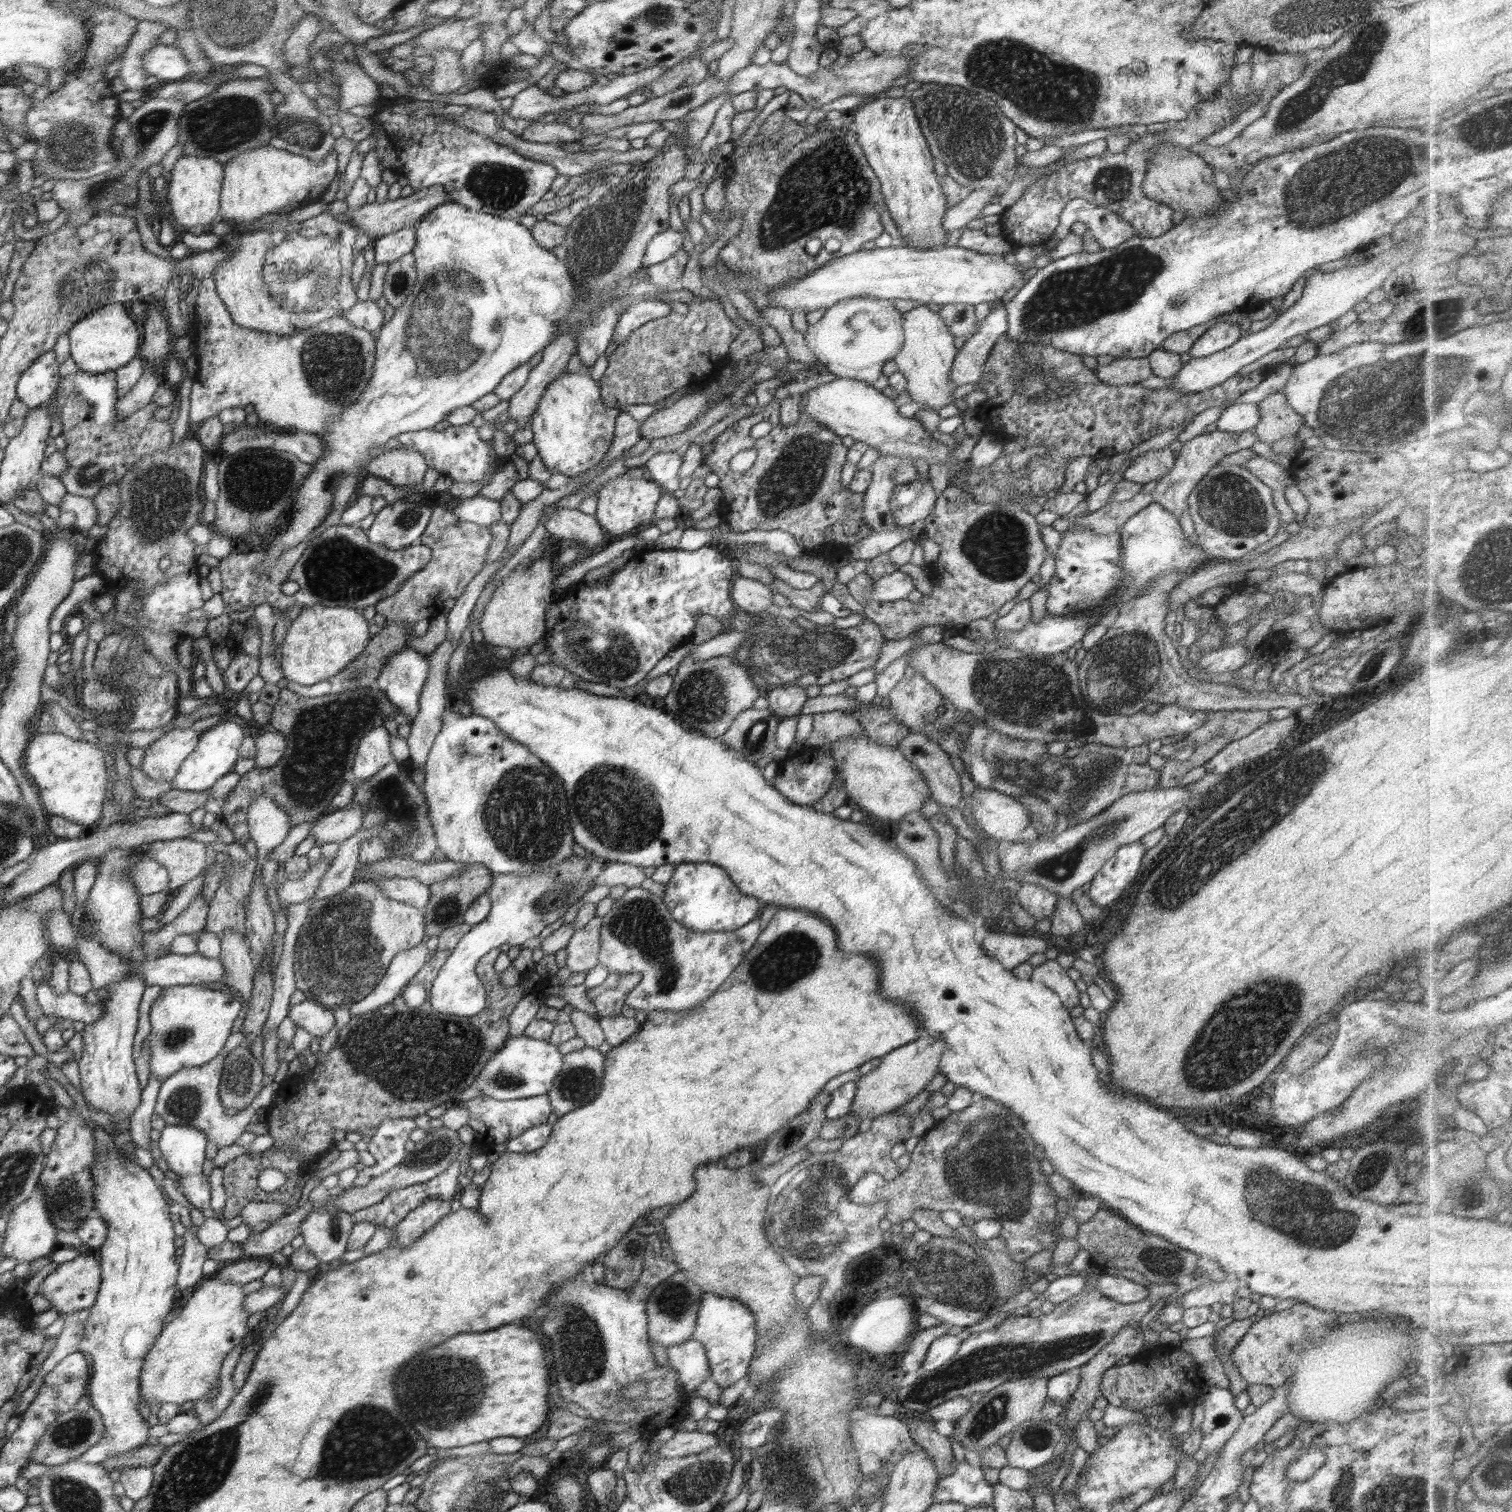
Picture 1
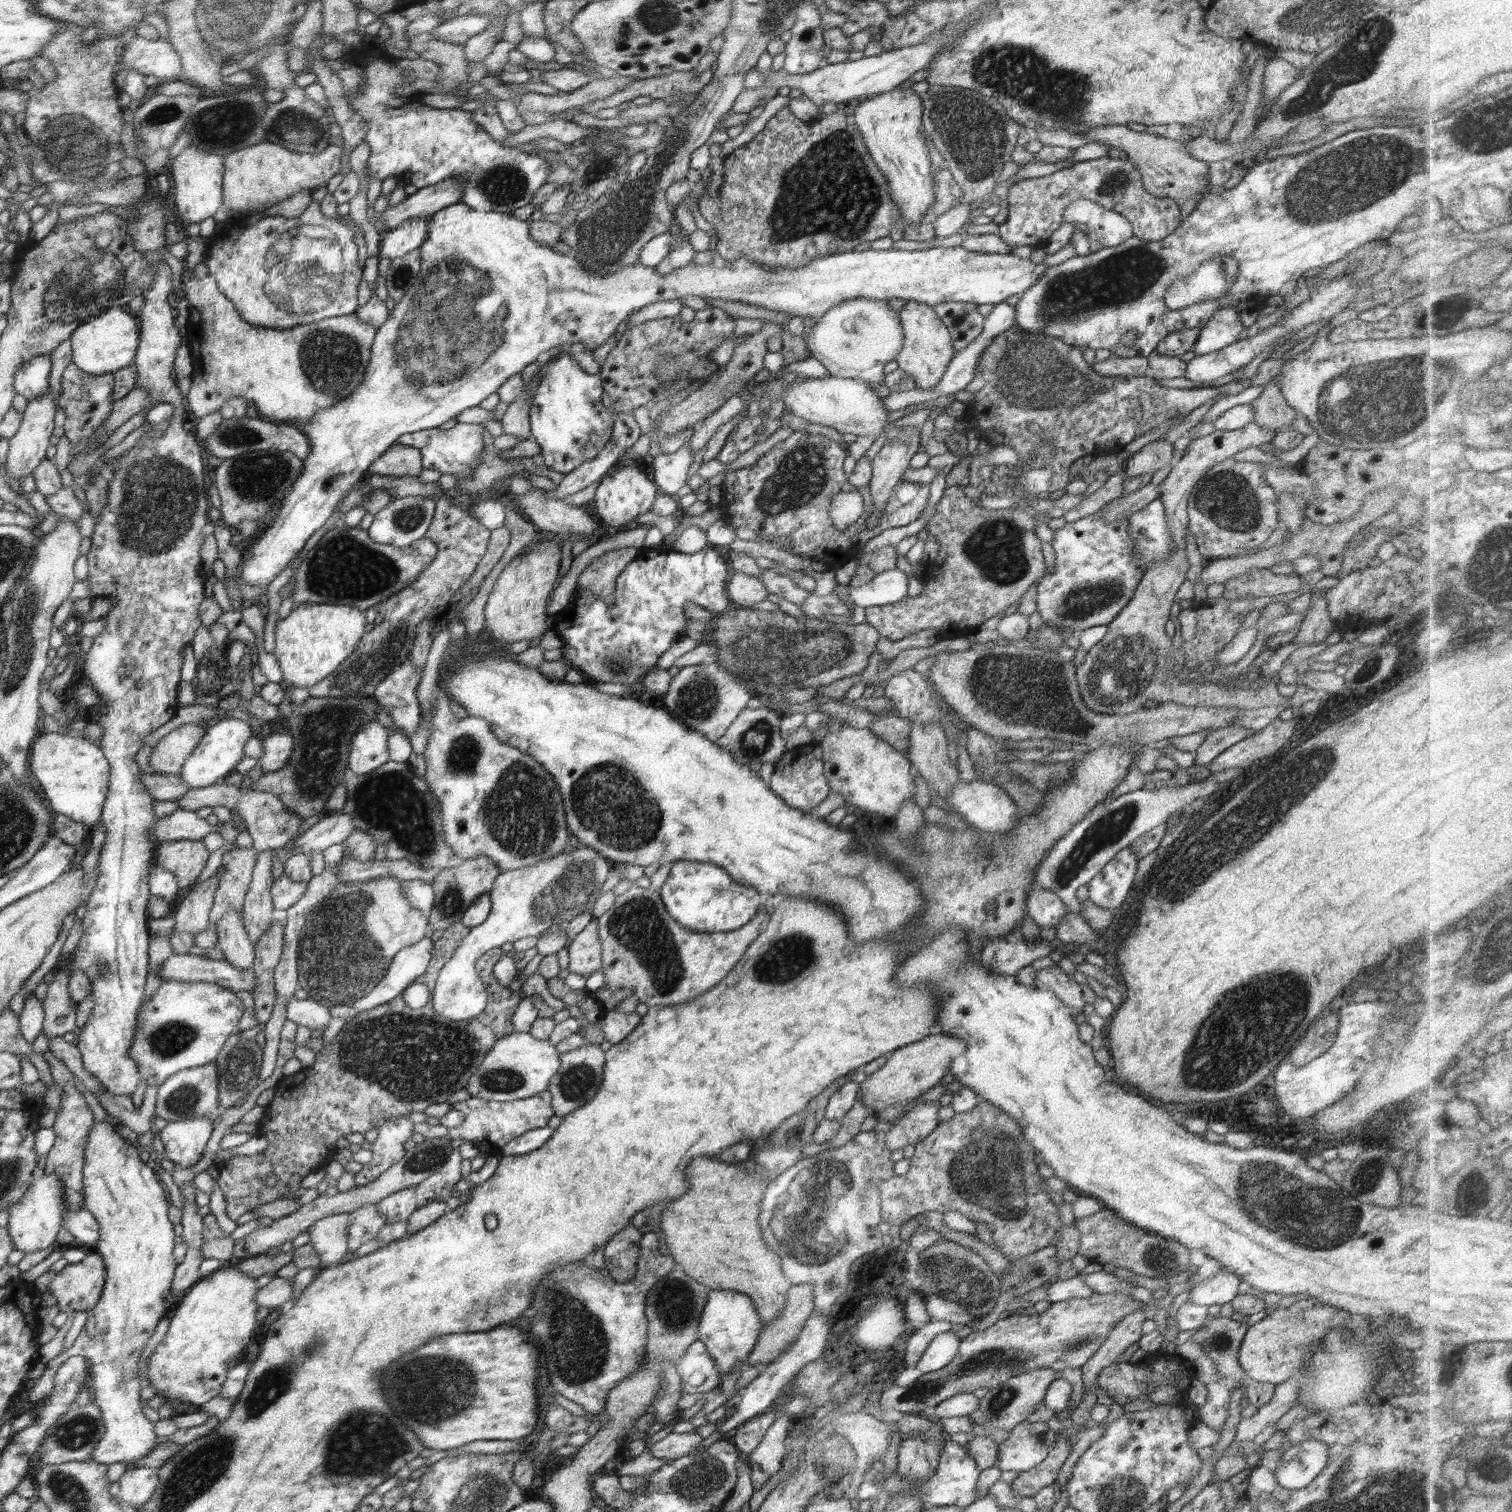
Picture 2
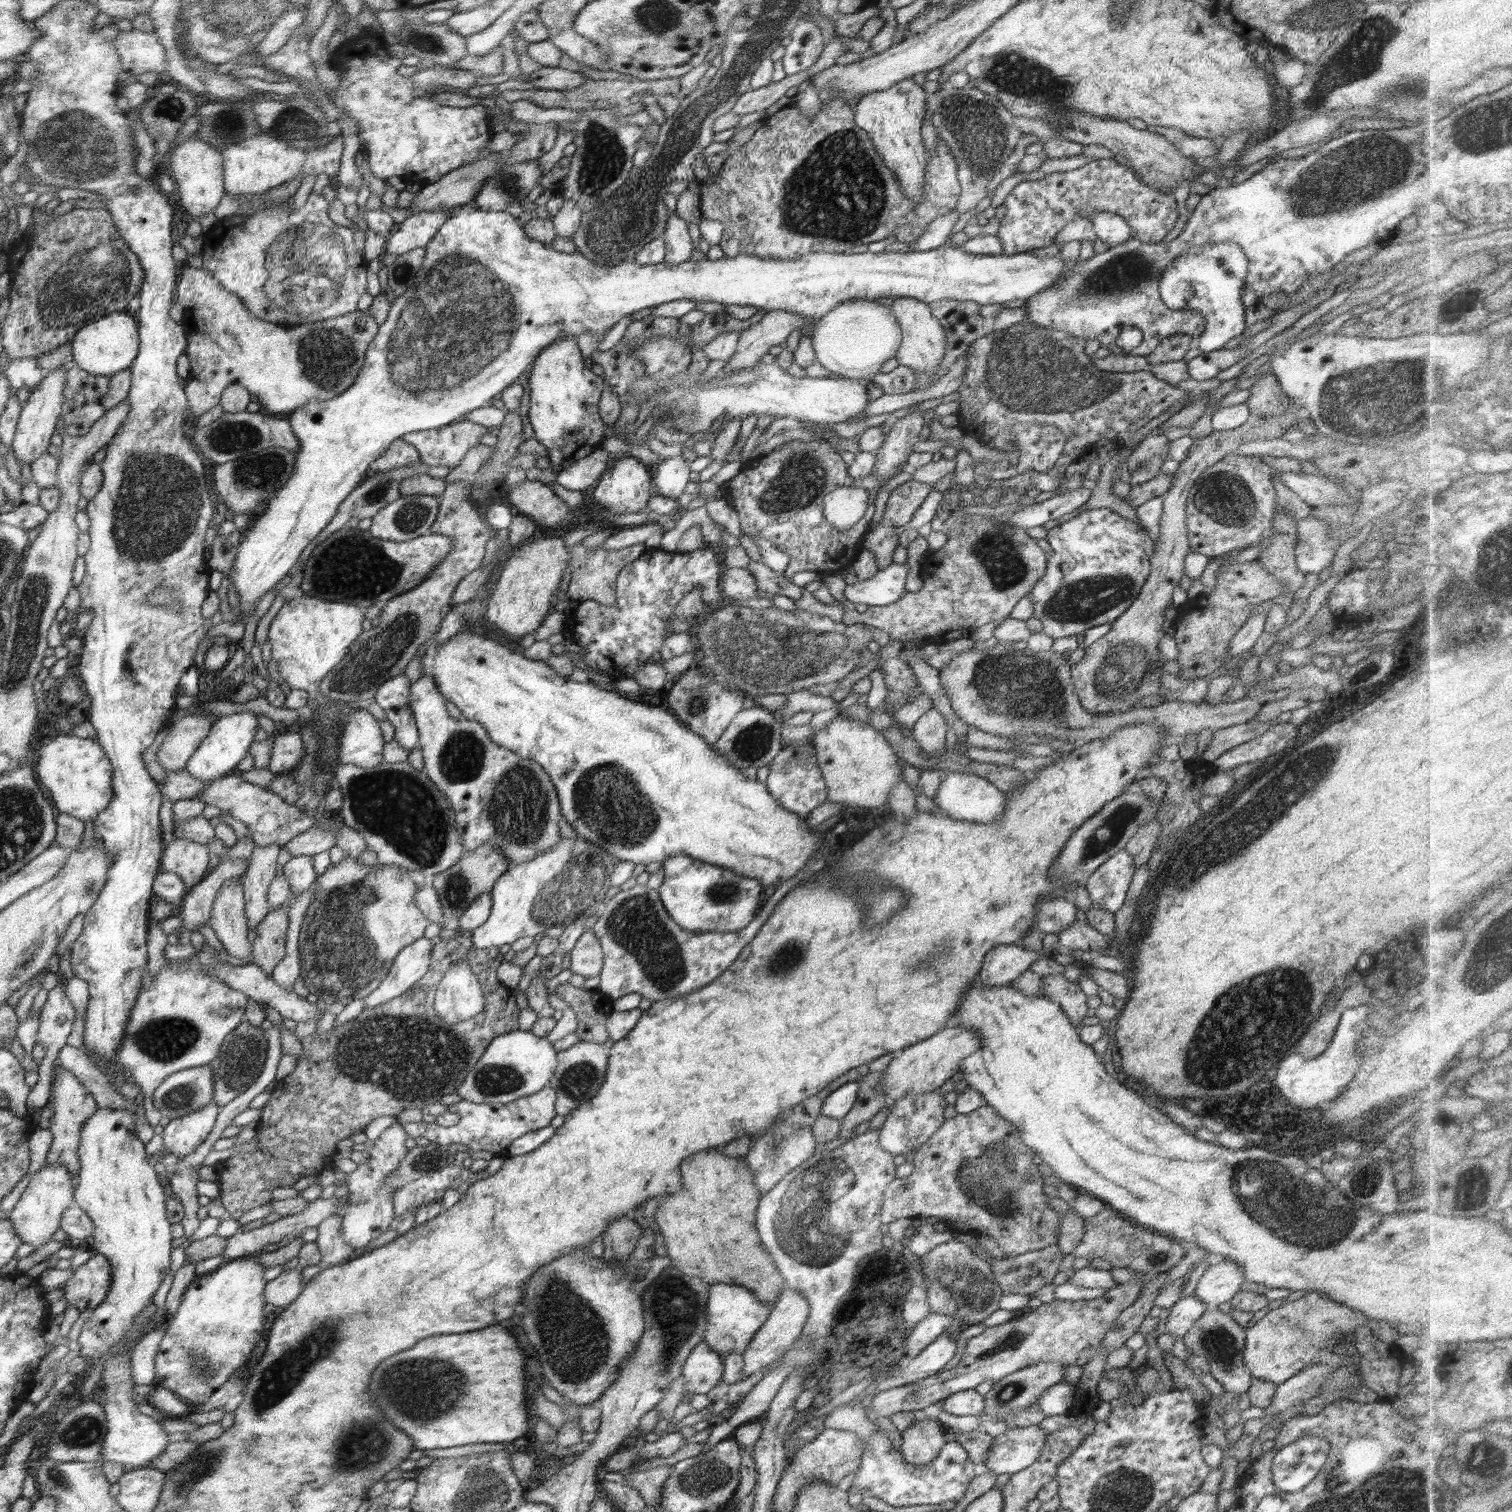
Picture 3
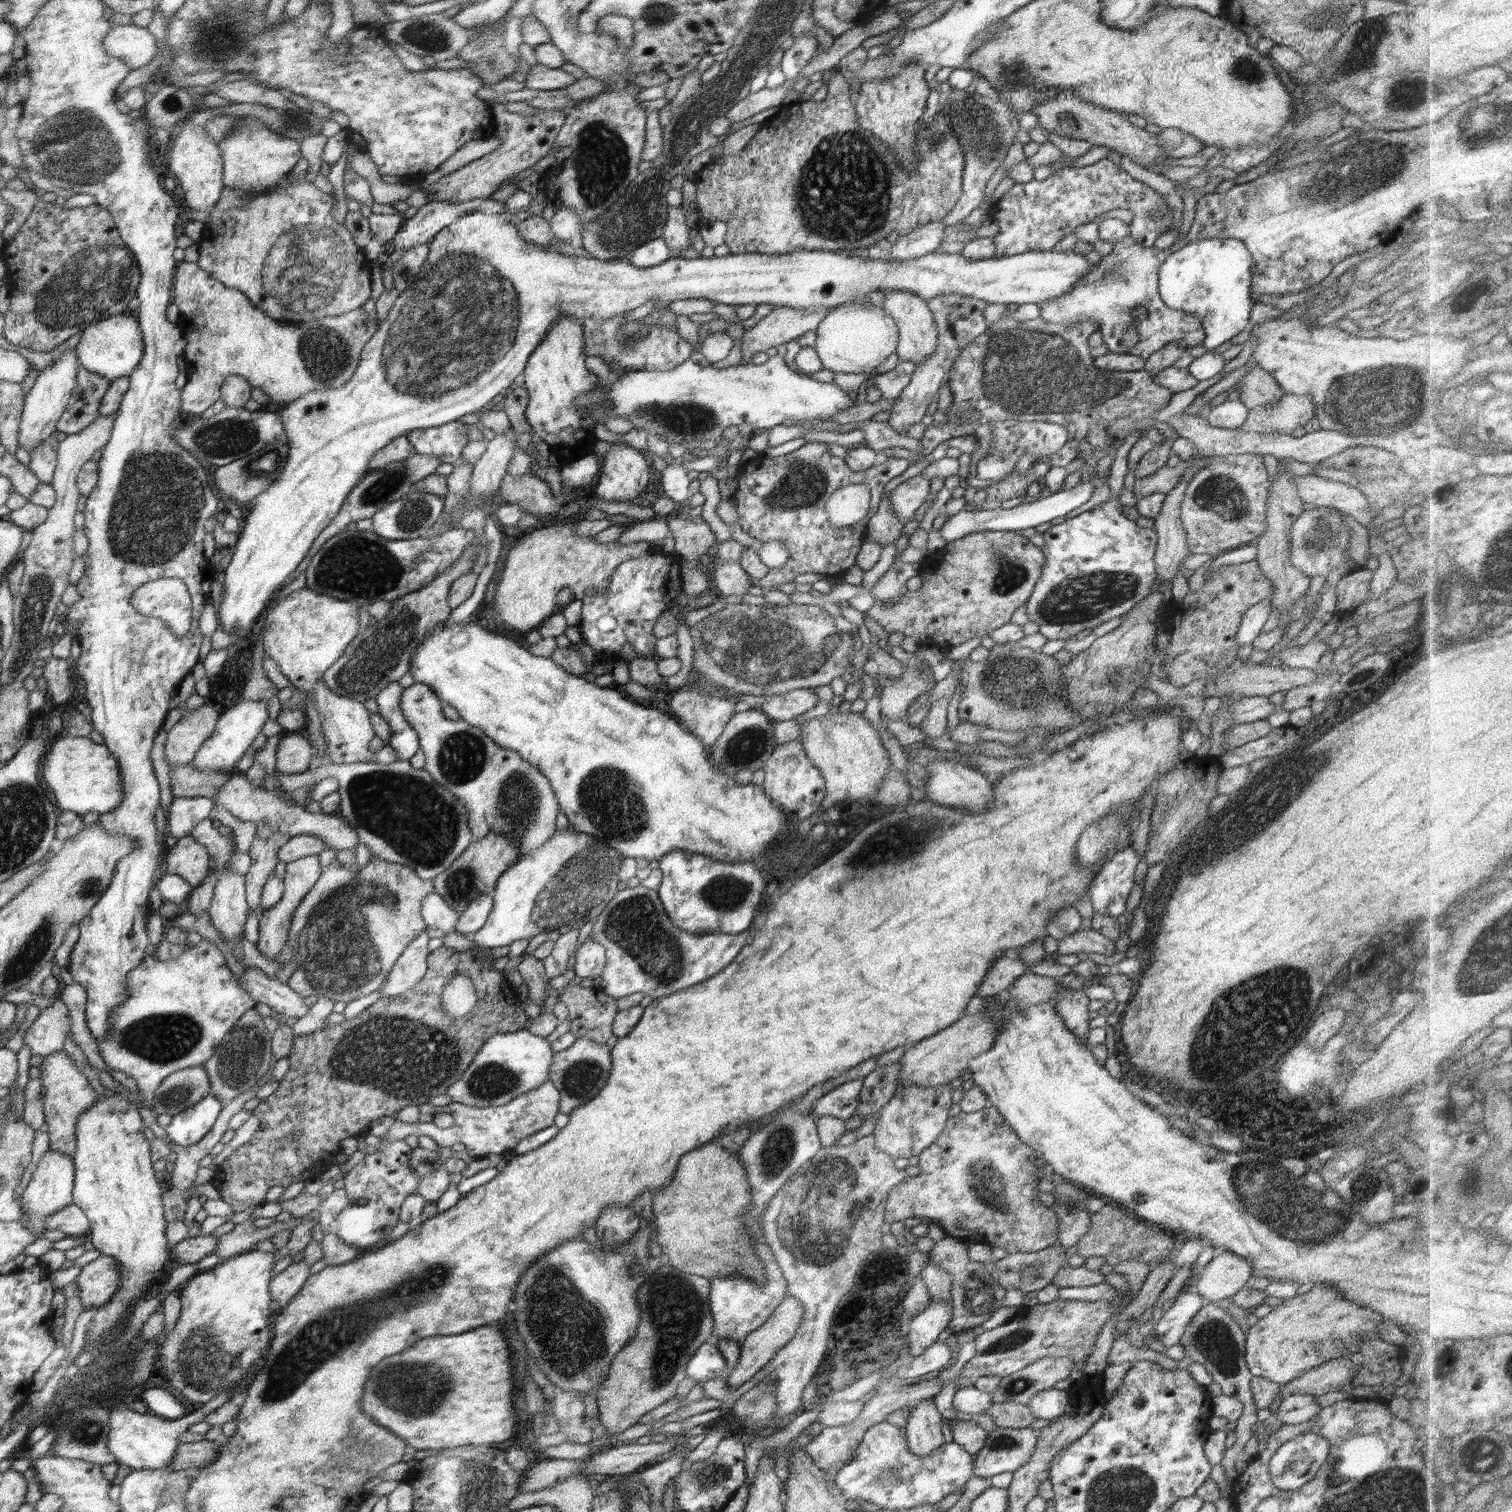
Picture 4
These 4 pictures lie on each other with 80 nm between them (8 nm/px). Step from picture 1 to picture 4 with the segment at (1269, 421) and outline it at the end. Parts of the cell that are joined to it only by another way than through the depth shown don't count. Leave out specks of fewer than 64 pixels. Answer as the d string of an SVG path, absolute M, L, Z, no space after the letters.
M1258 365L1250 369L1239 383L1242 384L1238 390L1239 399L1249 409L1274 404L1285 395L1278 381Z

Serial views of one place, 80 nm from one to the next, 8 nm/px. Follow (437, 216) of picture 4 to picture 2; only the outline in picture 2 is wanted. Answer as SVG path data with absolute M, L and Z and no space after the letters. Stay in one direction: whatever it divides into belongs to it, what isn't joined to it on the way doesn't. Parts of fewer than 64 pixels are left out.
M429 216L427 218L411 218L405 220L398 228L382 233L378 258L395 259L419 249L428 236L428 225Z

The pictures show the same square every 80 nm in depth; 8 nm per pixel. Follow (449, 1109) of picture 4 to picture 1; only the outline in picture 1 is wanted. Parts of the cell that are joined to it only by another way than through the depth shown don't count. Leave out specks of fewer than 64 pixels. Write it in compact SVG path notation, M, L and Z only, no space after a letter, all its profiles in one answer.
M482 1094L468 1101L459 1101L458 1104L470 1111L468 1124L476 1131L474 1143L479 1145L482 1152L490 1152L496 1144L508 1143L529 1128L548 1122L550 1113L553 1112L553 1105L547 1094L520 1100L496 1100Z

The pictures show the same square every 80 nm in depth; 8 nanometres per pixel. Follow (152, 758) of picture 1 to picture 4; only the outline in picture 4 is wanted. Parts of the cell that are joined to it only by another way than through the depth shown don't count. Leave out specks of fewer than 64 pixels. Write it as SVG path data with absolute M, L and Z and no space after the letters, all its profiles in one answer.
M206 704L186 712L175 726L167 732L164 745L166 760L174 767L193 762L196 754L217 729L218 716L214 704Z

